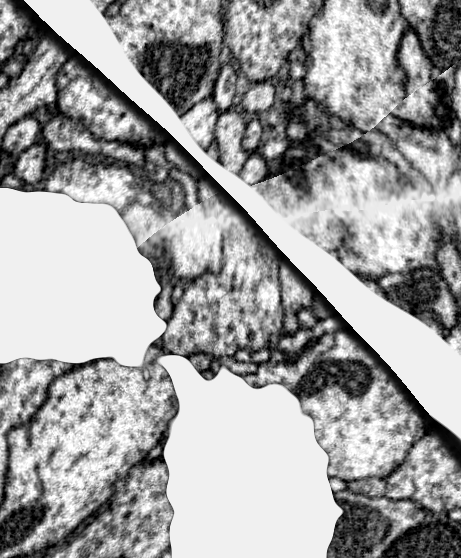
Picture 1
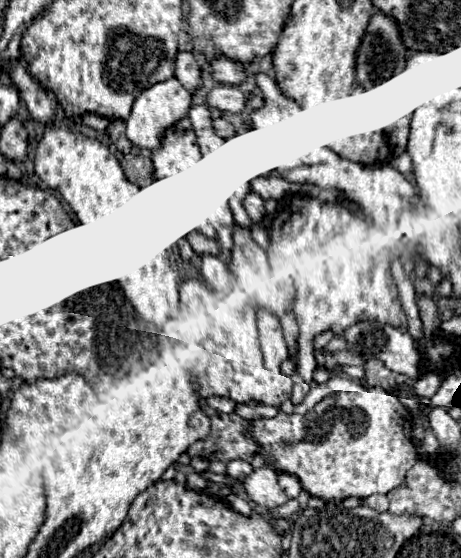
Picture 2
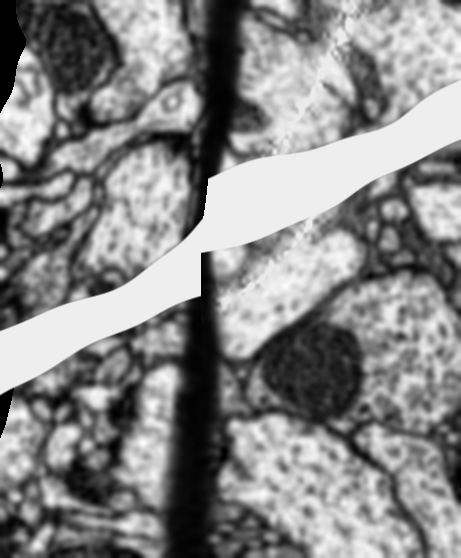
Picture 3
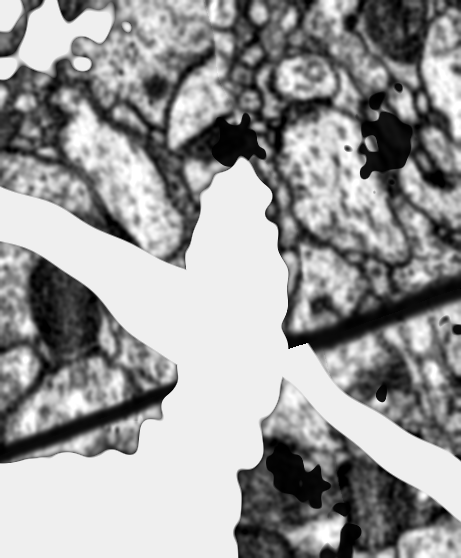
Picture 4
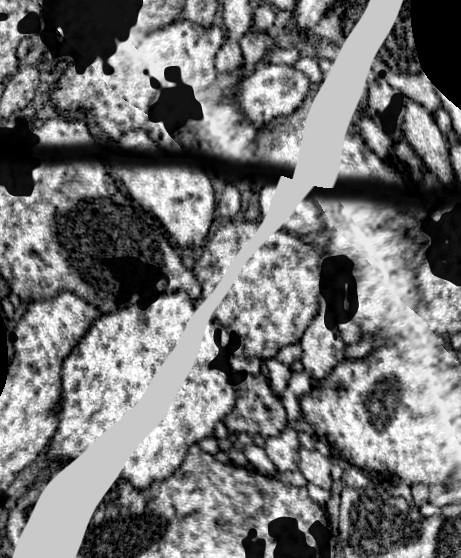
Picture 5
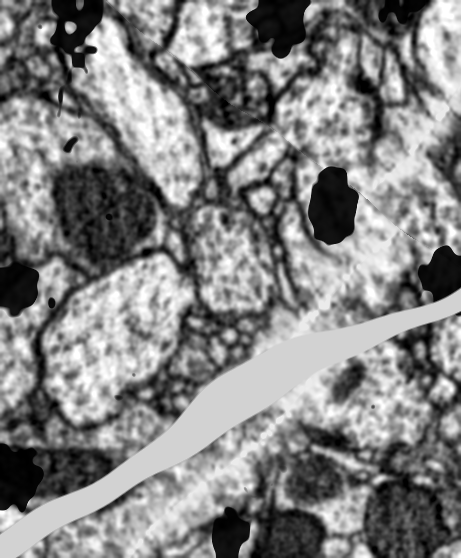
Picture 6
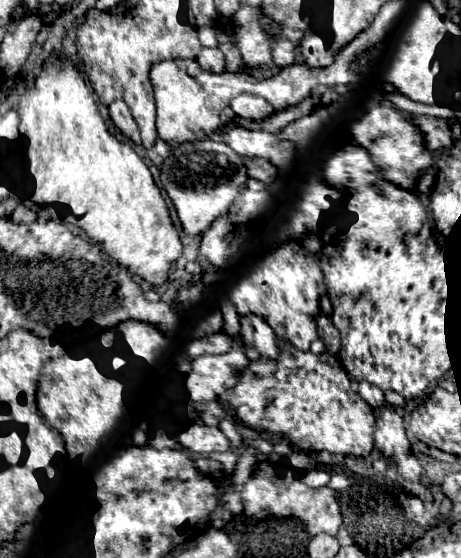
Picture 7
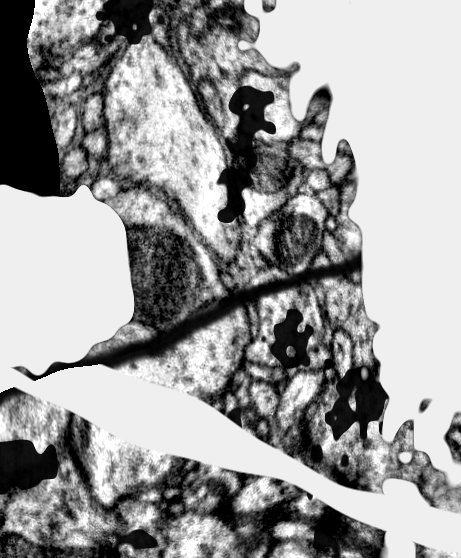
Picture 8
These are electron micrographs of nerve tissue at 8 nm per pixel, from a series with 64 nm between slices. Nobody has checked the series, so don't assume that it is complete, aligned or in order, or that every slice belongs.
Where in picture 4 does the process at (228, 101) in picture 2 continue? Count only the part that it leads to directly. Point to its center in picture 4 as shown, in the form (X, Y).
(253, 56)

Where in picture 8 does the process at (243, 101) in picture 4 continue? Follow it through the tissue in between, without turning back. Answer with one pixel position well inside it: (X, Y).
(317, 179)

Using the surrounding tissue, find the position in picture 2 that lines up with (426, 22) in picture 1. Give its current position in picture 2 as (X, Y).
(393, 13)

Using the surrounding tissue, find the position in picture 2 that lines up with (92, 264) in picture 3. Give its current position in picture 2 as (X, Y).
(387, 313)

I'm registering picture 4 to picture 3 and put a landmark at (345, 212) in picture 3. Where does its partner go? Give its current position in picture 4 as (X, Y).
(84, 101)

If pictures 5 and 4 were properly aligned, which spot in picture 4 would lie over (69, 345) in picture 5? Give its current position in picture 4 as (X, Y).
(13, 399)

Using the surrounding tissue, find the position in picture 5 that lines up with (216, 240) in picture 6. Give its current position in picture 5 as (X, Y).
(249, 274)

